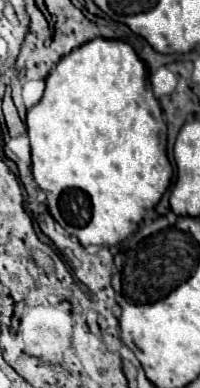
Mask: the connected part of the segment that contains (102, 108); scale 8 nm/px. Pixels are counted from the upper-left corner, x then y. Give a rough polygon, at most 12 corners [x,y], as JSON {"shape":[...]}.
{"shape":[[127,43],[61,59],[27,111],[47,211],[117,245],[167,191]]}

